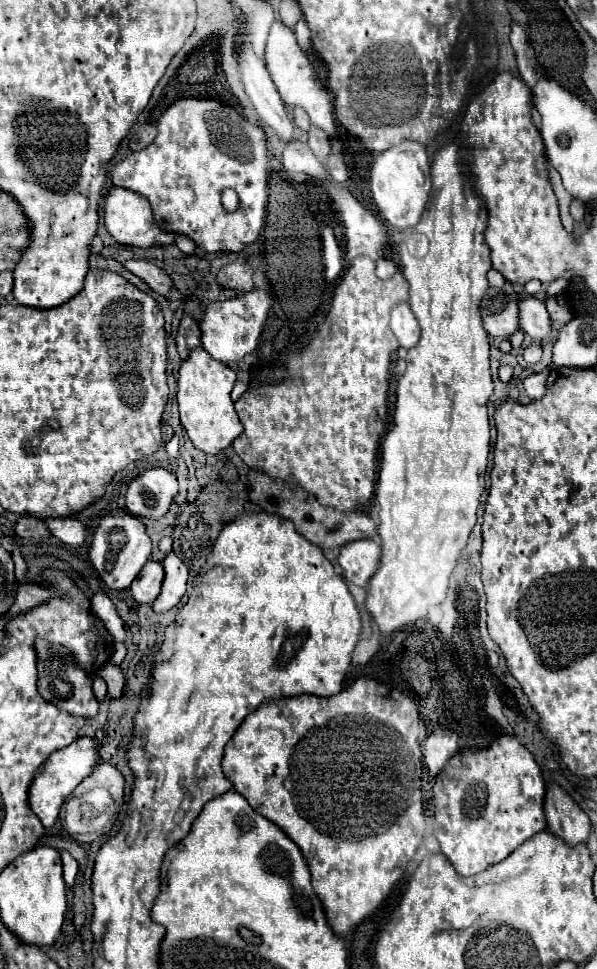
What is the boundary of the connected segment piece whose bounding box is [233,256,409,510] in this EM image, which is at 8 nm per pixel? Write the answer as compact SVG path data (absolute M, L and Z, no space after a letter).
M357 256L345 270L339 286L335 288L335 300L331 310L303 352L289 356L291 380L279 386L249 388L237 402L235 410L245 426L243 436L233 442L235 452L249 468L261 468L271 478L287 480L291 476L317 496L325 506L355 510L367 504L375 490L375 462L379 442L387 432L387 390L389 390L389 366L391 354L399 348L397 338L389 328L391 310L399 302L409 300L409 284L401 272L391 280L375 276L375 262L369 256Z

